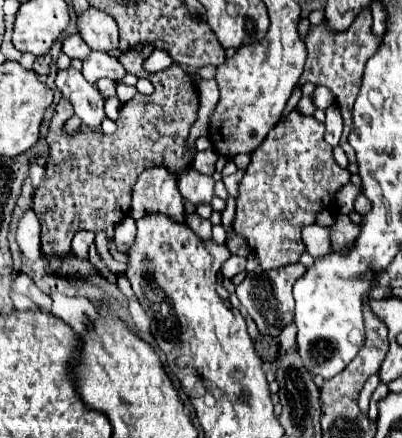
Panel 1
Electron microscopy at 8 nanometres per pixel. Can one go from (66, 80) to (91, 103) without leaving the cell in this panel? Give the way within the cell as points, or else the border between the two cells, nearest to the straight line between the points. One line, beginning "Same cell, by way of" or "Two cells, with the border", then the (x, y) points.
Same cell, by way of (93, 101)

